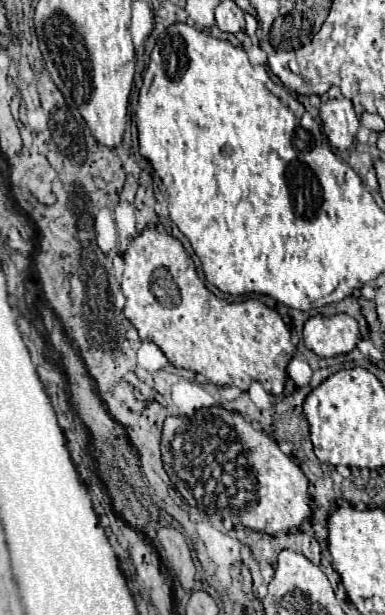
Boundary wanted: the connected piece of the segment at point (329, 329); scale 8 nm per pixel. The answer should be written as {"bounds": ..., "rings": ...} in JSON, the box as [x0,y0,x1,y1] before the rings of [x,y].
{"bounds":[303,313,359,357],"rings":[[[347,313],[313,315],[303,325],[305,347],[319,357],[335,357],[355,349],[359,341],[359,325]]]}

